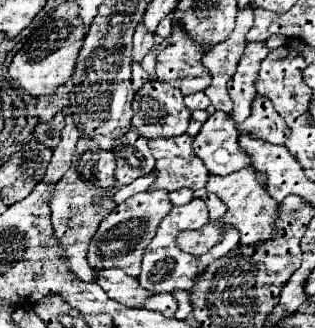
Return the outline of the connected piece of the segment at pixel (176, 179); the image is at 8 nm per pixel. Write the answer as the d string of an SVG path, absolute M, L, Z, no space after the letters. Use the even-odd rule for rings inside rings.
M187 135L149 141L149 149L157 159L157 165L155 165L157 173L151 185L153 189L177 191L181 187L201 189L207 185L209 171L205 169L201 159L191 151L191 145L189 145L191 141L193 139ZM173 143L175 143L175 151L173 151ZM177 143L181 151L177 151Z

